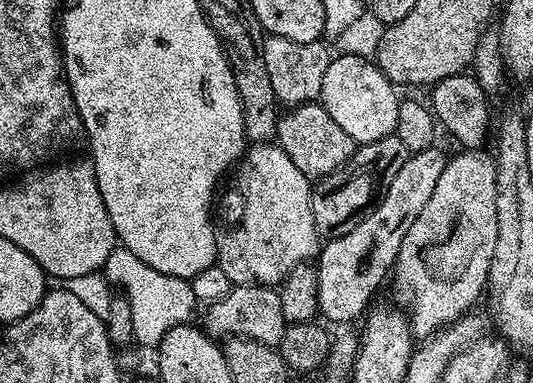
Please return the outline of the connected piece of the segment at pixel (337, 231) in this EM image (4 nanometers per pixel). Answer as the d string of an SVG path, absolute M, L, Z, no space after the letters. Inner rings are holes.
M394 135L381 137L381 141L356 146L351 160L333 173L318 180L311 189L313 221L324 240L336 239L353 229L371 212L379 196L387 190L389 181L397 177L401 165L405 165L409 152L405 144Z

